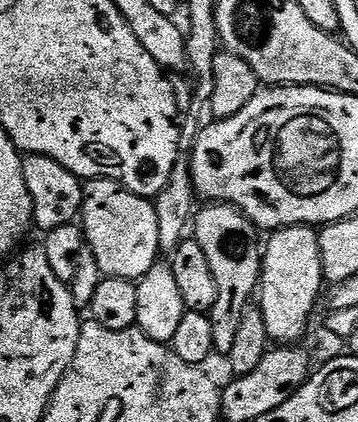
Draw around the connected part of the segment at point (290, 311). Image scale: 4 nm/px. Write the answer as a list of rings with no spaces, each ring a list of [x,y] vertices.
[[[291,225],[267,234],[260,258],[258,308],[262,311],[262,319],[266,319],[269,342],[281,346],[303,342],[300,340],[308,329],[308,320],[316,309],[316,300],[319,297],[321,300],[325,285],[320,234],[313,226]]]

